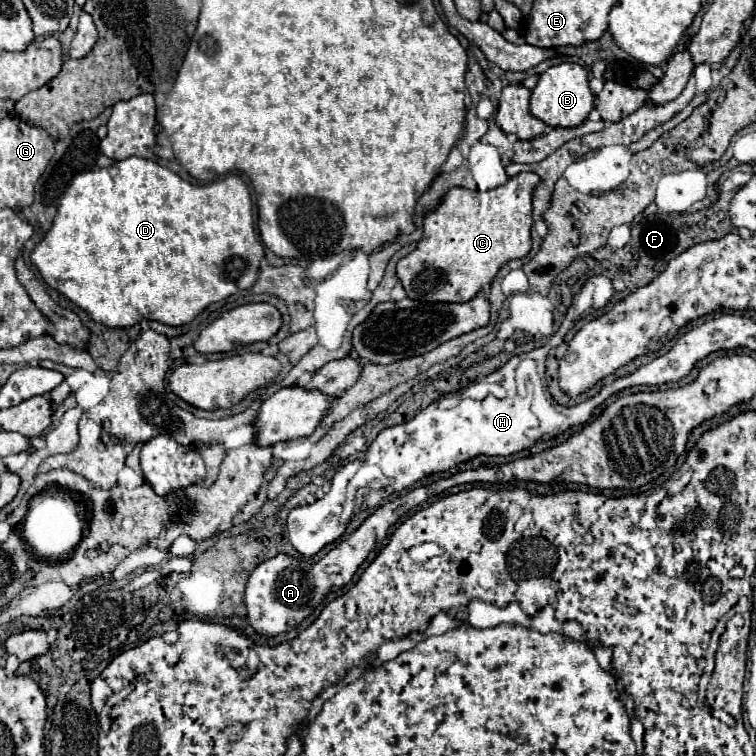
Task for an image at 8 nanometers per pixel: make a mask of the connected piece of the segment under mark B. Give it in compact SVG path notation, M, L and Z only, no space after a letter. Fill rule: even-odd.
M559 63L539 75L537 87L531 91L531 115L551 127L579 127L593 109L593 93L589 89L587 69L577 63Z

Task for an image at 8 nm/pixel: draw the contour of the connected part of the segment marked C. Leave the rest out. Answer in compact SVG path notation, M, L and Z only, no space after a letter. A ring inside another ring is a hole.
M519 173L505 185L487 193L453 187L443 195L437 209L423 215L423 237L415 251L397 263L397 277L409 299L423 303L465 303L473 299L487 283L493 281L501 265L511 259L521 259L531 249L531 195L539 177L535 173Z

